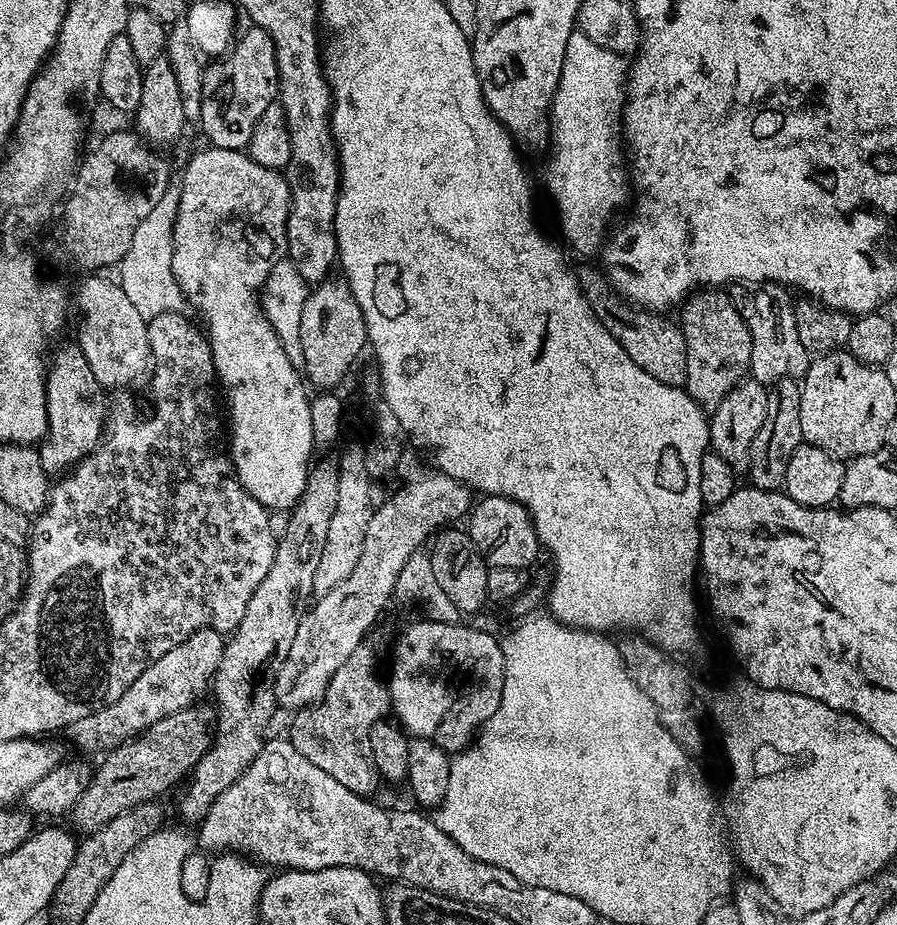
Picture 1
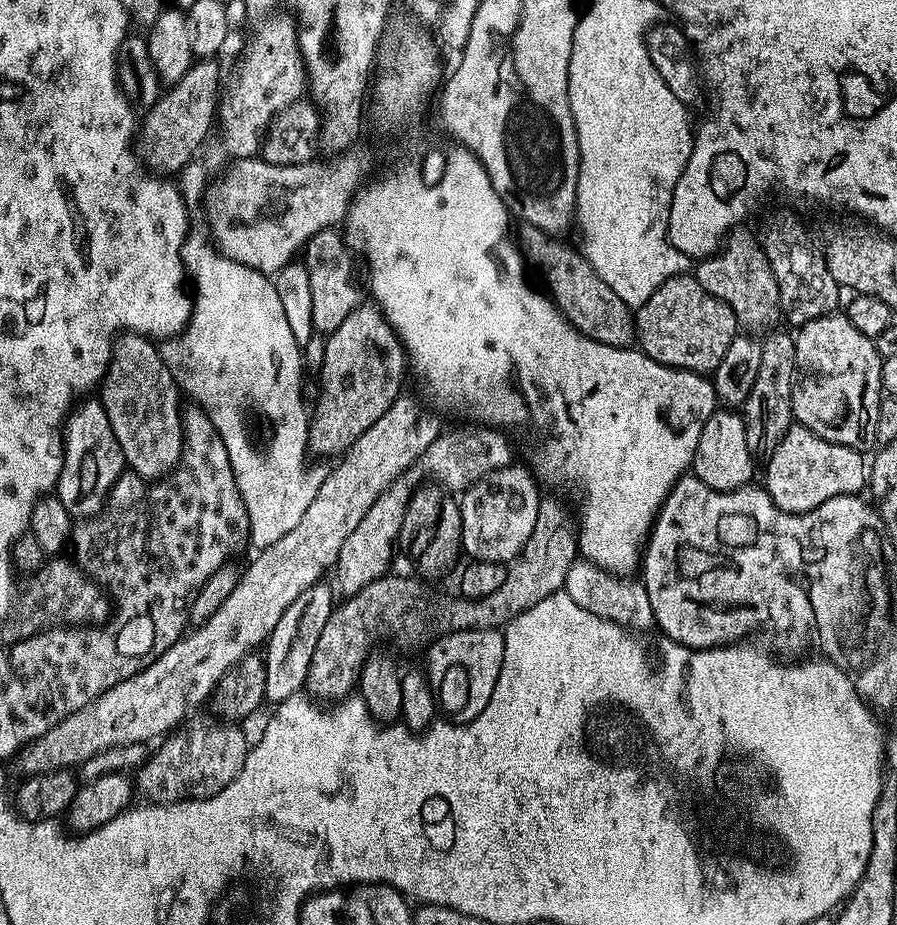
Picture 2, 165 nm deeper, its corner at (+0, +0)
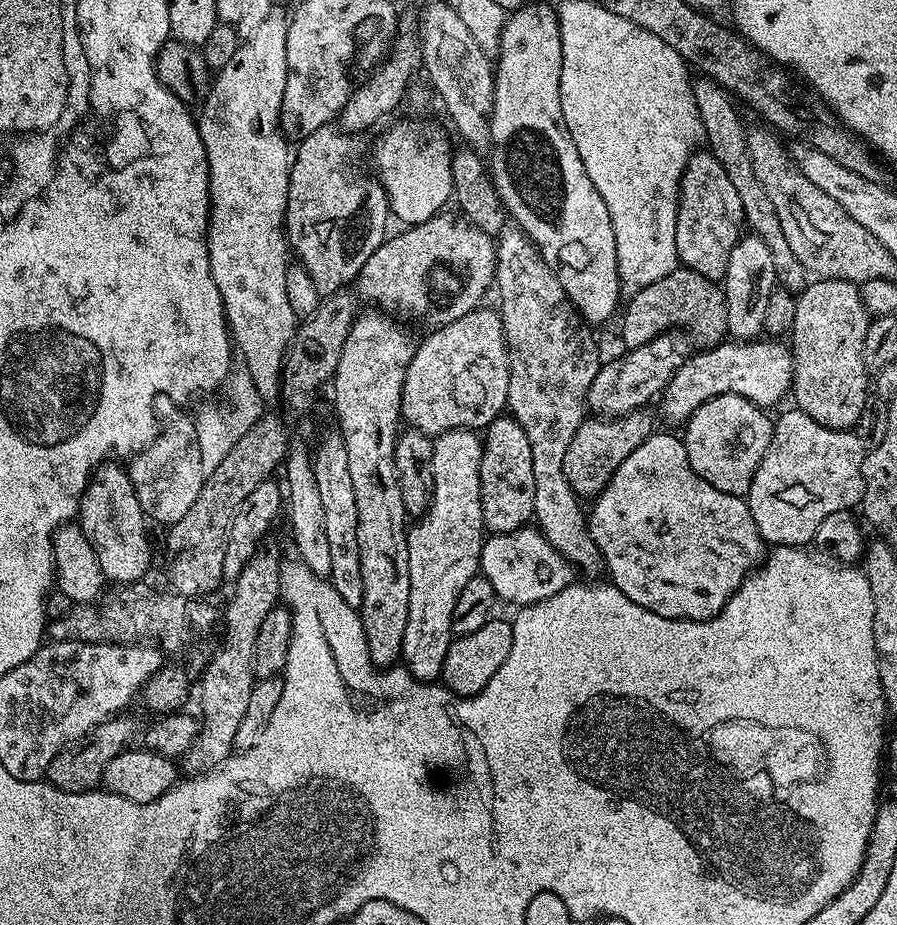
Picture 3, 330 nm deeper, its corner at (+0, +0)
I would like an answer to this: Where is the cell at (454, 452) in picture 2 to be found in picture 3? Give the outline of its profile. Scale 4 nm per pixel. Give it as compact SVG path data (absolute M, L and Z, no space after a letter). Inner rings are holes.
M678 332L664 333L656 336L650 342L644 343L642 347L625 351L625 356L620 356L617 360L601 363L598 374L594 374L594 382L590 382L590 390L588 391L587 411L592 414L599 414L604 418L613 416L625 416L631 412L650 404L650 400L656 395L661 395L665 386L668 384L673 374L679 370L687 361L690 350L685 342L687 339Z

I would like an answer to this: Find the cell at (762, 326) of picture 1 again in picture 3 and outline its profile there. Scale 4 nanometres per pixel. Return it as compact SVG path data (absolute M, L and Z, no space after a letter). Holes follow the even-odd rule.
M707 150L693 152L688 160L686 170L680 179L680 195L676 198L676 258L683 267L702 274L702 278L713 282L723 281L731 251L742 237L745 227L742 202L738 198L738 190L734 190L734 182L730 182L730 174L722 170L722 162L714 158Z

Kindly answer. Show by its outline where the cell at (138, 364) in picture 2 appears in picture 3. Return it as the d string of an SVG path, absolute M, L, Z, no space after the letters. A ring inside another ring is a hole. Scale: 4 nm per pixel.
M160 396L158 412L162 417L156 433L156 441L143 452L137 452L127 465L128 477L134 486L134 494L149 521L157 520L163 526L178 522L194 506L194 498L202 490L206 479L204 468L205 449L198 446L196 421L191 415L179 412L169 396Z

